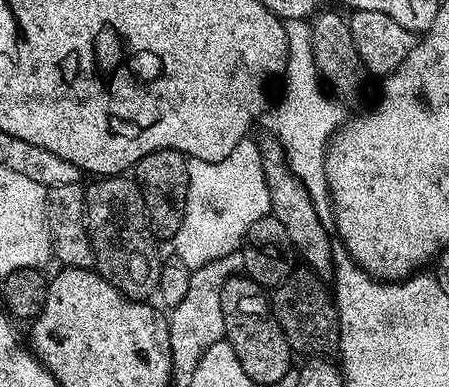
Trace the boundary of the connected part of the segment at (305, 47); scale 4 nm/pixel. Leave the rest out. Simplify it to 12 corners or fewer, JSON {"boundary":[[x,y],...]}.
{"boundary":[[285,22],[275,111],[289,169],[327,221],[327,144],[344,122],[313,61],[310,26]]}

